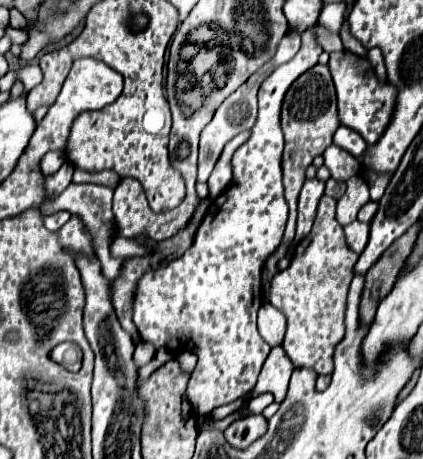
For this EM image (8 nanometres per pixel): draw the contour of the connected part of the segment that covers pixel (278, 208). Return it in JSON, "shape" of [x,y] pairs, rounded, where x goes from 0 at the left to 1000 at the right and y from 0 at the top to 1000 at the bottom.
{"shape":[[[733,63],[719,68],[714,81],[719,81],[714,107],[709,107],[681,137],[662,142],[643,163],[634,163],[634,168],[624,172],[624,181],[615,185],[615,198],[610,198],[610,264],[605,264],[605,272],[596,277],[596,298],[553,333],[553,346],[548,346],[553,394],[548,394],[548,403],[534,412],[534,420],[525,420],[525,425],[496,447],[492,464],[482,468],[482,477],[478,477],[478,486],[473,486],[473,495],[468,495],[468,503],[463,503],[463,516],[459,516],[454,538],[449,538],[430,560],[402,569],[392,582],[378,582],[378,586],[369,586],[369,590],[340,595],[340,599],[331,603],[331,617],[322,621],[322,634],[317,634],[312,699],[317,699],[317,708],[322,708],[322,717],[326,717],[331,734],[336,734],[336,743],[355,743],[369,760],[388,756],[388,760],[411,765],[411,769],[421,769],[421,765],[426,765],[426,769],[430,769],[430,765],[454,765],[454,769],[468,773],[468,795],[463,795],[463,804],[459,804],[459,817],[454,817],[454,826],[449,826],[449,834],[444,834],[444,869],[449,869],[449,878],[454,878],[454,887],[459,887],[463,900],[492,900],[492,895],[501,895],[501,891],[511,891],[511,887],[520,887],[520,882],[548,878],[548,874],[567,869],[572,861],[591,856],[591,852],[600,847],[605,826],[610,826],[610,813],[615,813],[615,804],[619,804],[619,795],[624,795],[624,786],[629,786],[629,778],[634,778],[634,769],[638,769],[638,752],[615,734],[615,725],[610,725],[610,717],[605,717],[605,682],[610,682],[610,673],[615,673],[615,664],[619,664],[619,586],[624,586],[624,573],[629,573],[629,564],[634,564],[638,556],[648,556],[648,551],[657,547],[657,538],[662,538],[662,529],[667,529],[667,516],[671,516],[676,477],[681,477],[681,447],[676,447],[671,412],[667,412],[667,325],[671,325],[671,298],[667,298],[667,281],[662,281],[662,237],[667,237],[667,220],[671,220],[671,207],[676,207],[676,198],[686,194],[686,185],[690,185],[714,159],[723,159],[728,150],[738,150],[738,146],[752,137],[752,124],[757,124],[757,115],[761,115],[761,107],[757,107],[757,98],[742,89],[742,76],[733,72]]]}

